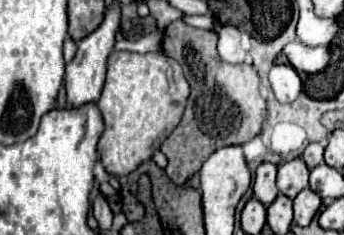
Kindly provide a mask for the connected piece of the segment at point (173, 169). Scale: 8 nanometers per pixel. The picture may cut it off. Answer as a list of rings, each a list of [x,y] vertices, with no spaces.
[[[171,22],[165,28],[163,52],[183,66],[185,78],[191,84],[191,96],[187,100],[183,120],[161,144],[161,150],[169,158],[165,168],[167,176],[175,184],[183,186],[201,168],[209,154],[213,154],[213,150],[231,144],[245,144],[261,132],[265,122],[265,98],[259,94],[259,74],[251,64],[229,64],[219,58],[215,30]]]

